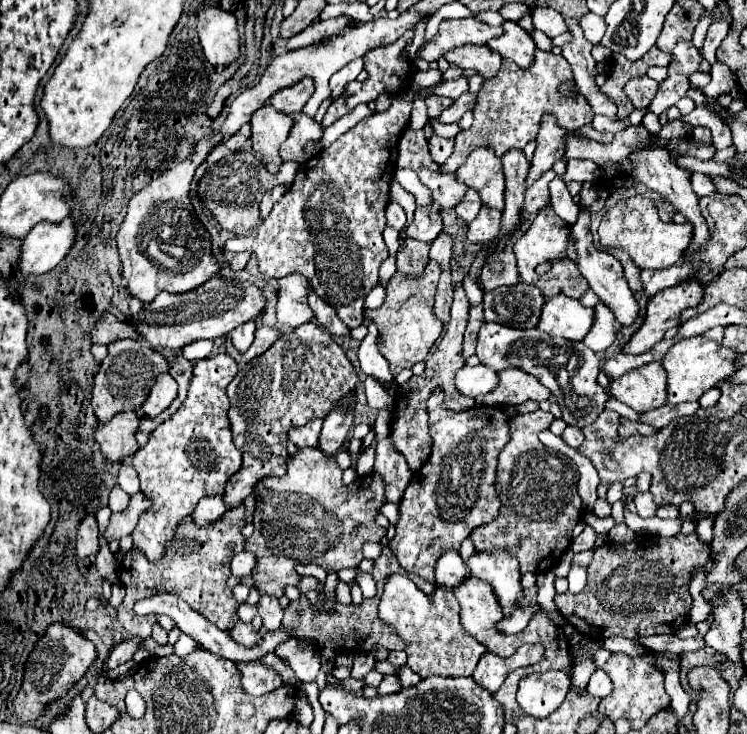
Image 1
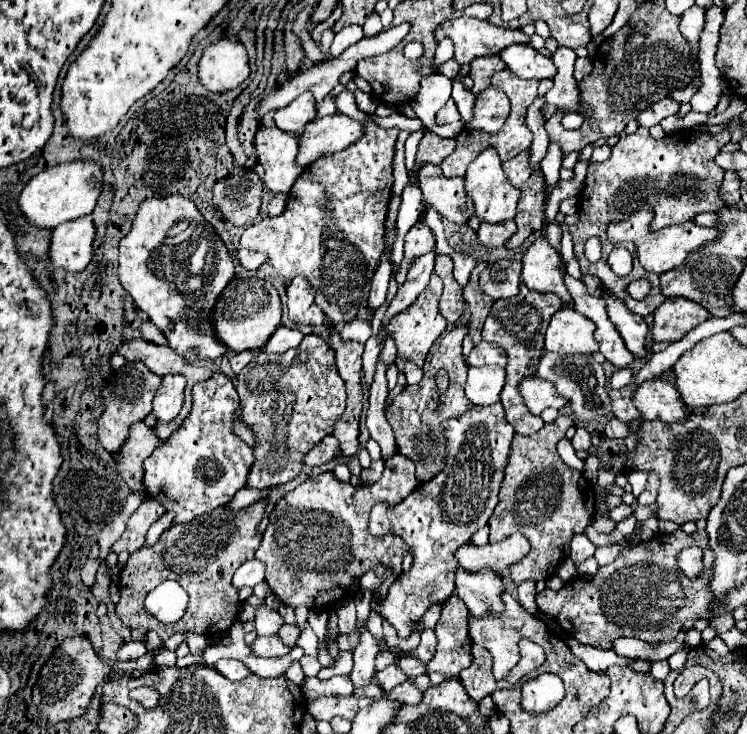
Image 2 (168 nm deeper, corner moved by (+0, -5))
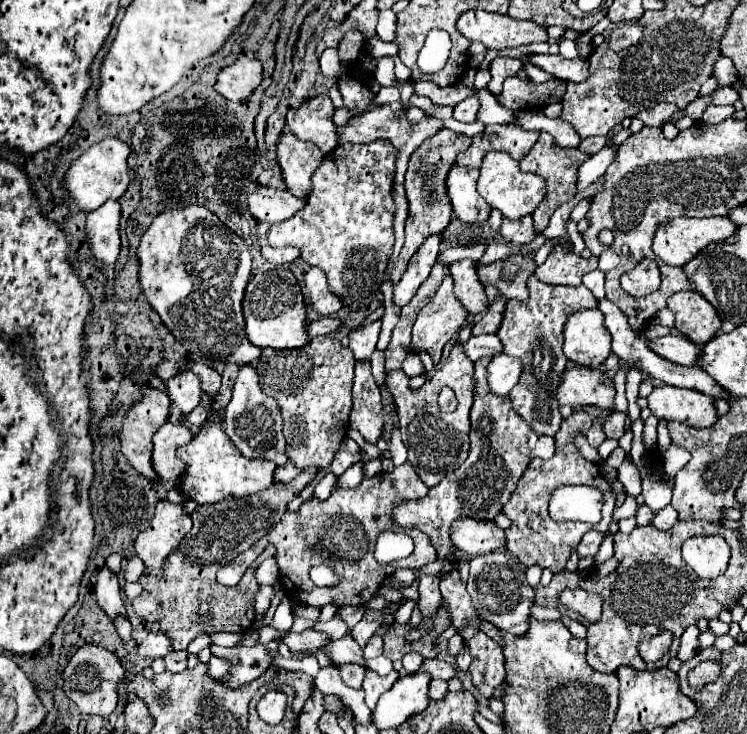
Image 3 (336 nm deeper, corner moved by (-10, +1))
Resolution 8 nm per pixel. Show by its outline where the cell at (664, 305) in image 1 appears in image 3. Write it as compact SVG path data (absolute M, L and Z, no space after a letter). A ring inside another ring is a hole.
M694 290L672 294L668 298L668 308L676 316L676 330L690 342L708 342L722 326L712 304Z

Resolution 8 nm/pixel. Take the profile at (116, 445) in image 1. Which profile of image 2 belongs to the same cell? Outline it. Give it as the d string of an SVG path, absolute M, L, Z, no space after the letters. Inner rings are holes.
M136 422L130 428L130 438L128 442L122 446L122 450L114 456L116 466L118 466L118 474L126 480L126 484L134 490L134 492L146 492L144 484L142 484L142 476L144 476L144 460L154 452L154 448L164 442L162 438L158 438L154 434L154 430L150 426L146 426L144 422Z

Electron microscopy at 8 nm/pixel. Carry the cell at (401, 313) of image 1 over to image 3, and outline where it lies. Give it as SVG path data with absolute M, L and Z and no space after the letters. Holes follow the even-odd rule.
M446 274L436 296L418 312L412 328L412 346L428 352L432 362L438 364L444 344L460 330L466 318L468 312L452 292L452 276Z

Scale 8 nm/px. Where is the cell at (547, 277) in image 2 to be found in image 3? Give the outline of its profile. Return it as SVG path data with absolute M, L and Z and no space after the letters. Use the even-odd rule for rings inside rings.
M556 246L546 262L536 268L536 278L546 284L564 284L564 286L580 286L582 276L596 270L598 258L582 258L574 252L564 252L562 246Z

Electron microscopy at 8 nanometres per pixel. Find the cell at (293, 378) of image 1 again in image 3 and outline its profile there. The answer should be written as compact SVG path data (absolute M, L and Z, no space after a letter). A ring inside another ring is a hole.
M316 336L302 348L292 350L262 350L262 362L258 364L258 376L260 386L268 396L274 396L280 412L282 412L282 432L286 438L286 456L288 462L292 462L296 468L318 468L324 470L332 462L332 454L336 452L336 446L340 446L342 438L348 432L348 416L352 410L352 378L354 378L354 354L346 346L340 344L334 336Z

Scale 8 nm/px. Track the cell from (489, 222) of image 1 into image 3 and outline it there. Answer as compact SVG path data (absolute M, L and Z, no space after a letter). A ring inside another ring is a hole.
M524 216L520 220L508 220L508 218L502 218L502 226L500 226L500 234L506 242L510 244L528 244L536 238L536 232L534 232L534 226L532 226L532 218L530 216Z

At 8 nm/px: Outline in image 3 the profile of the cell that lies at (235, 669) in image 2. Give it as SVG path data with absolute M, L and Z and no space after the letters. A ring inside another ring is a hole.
M212 656L210 662L208 662L208 674L216 680L222 680L222 678L228 678L230 676L230 662L226 662L224 658L220 656Z

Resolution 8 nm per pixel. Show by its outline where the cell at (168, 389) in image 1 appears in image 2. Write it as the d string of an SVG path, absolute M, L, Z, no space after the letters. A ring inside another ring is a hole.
M168 374L162 378L162 384L154 396L154 410L152 410L158 422L170 422L178 416L184 404L184 386L186 386L184 376Z

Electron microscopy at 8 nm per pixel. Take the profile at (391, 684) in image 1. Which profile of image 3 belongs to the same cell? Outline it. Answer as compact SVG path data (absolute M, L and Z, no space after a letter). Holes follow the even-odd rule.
M432 680L430 682L430 690L428 690L428 696L432 698L432 700L440 700L440 698L444 698L444 694L448 692L448 688L446 688L446 680Z

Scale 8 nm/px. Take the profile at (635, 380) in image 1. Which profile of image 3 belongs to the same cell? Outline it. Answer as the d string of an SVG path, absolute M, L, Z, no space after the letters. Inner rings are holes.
M656 386L648 396L648 408L658 420L678 420L694 428L708 428L716 422L718 414L714 398L688 388L678 386Z

